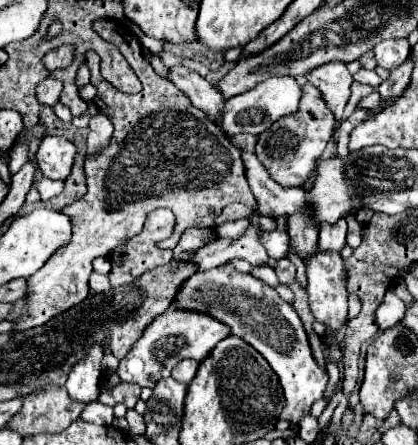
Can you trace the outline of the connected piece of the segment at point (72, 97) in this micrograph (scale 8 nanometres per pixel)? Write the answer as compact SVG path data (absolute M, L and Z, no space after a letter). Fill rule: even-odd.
M64 83L60 101L72 109L72 115L74 117L76 115L82 115L86 111L86 101L82 101L82 97L78 95L78 89L76 89L74 83Z

